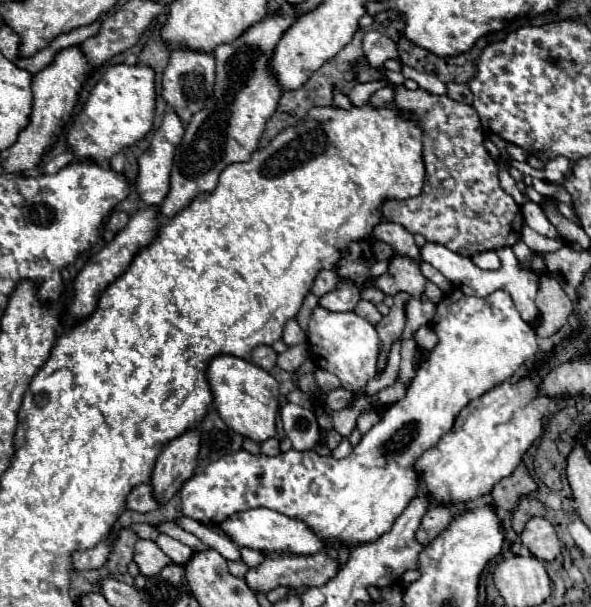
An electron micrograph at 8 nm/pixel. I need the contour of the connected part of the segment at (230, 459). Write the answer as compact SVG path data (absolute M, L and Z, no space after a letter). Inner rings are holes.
M454 287L436 305L436 315L430 321L430 327L438 335L438 345L430 351L428 359L418 365L416 377L406 397L388 407L388 411L380 417L380 423L376 423L360 439L360 443L348 457L334 459L322 457L316 451L294 449L276 457L268 457L262 453L252 455L244 449L232 455L224 455L216 463L210 463L202 473L192 475L182 485L182 513L204 525L214 525L216 513L238 513L252 507L266 507L306 523L326 547L356 547L362 543L372 543L380 535L388 533L396 517L420 491L418 475L414 473L416 459L424 451L432 449L440 441L440 437L452 429L456 415L472 399L478 399L492 387L512 379L512 375L518 373L518 369L526 361L534 359L534 355L540 351L534 327L520 317L512 303L512 297L506 291L494 291L488 297L470 297Z

